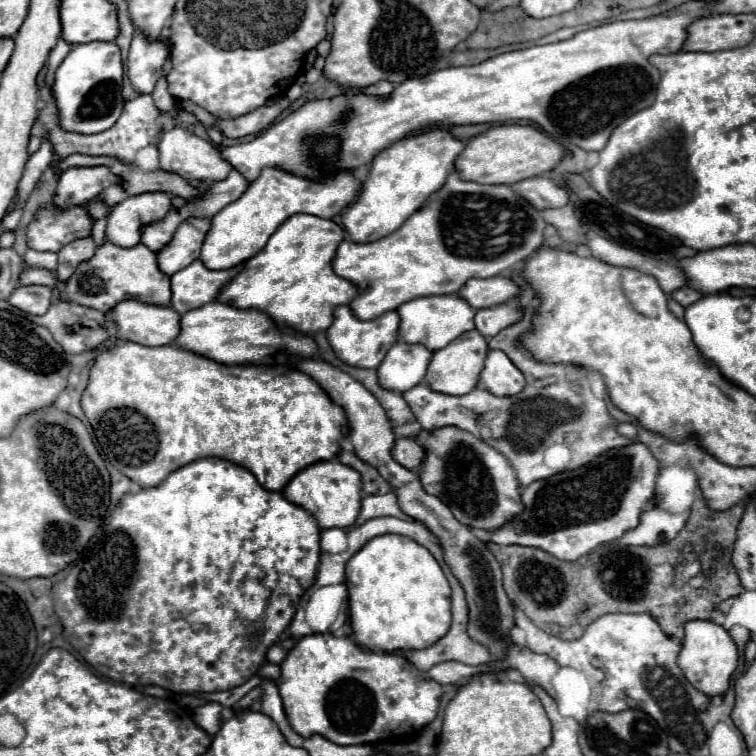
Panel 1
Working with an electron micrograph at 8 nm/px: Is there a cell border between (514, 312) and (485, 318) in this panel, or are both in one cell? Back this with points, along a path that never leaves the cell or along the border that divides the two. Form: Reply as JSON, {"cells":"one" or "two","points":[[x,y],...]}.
{"cells":"one","points":[[486,315]]}

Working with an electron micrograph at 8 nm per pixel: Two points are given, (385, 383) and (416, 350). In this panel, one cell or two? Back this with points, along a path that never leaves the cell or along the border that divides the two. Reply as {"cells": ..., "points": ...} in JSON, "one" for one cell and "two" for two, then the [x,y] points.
{"cells":"one","points":[[413,368]]}

